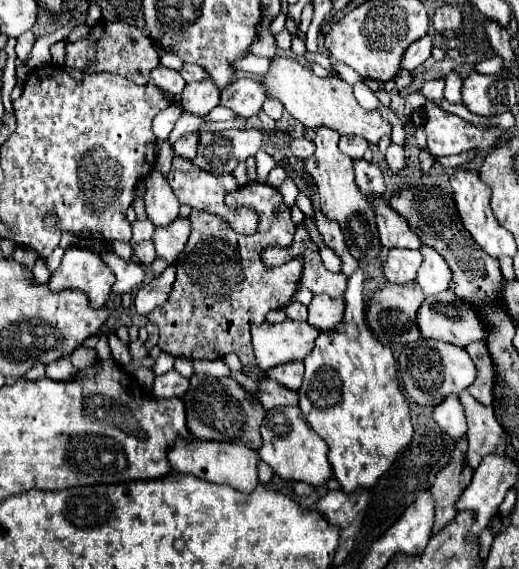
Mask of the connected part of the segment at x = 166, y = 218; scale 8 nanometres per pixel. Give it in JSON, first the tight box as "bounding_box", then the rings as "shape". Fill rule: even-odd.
{"bounding_box":[145,170,179,226],"shape":[[[153,170],[145,178],[145,186],[147,186],[147,192],[145,192],[147,218],[155,226],[171,224],[179,214],[179,200],[175,200],[175,194],[171,192],[171,186],[167,184],[167,180],[157,170]]]}

